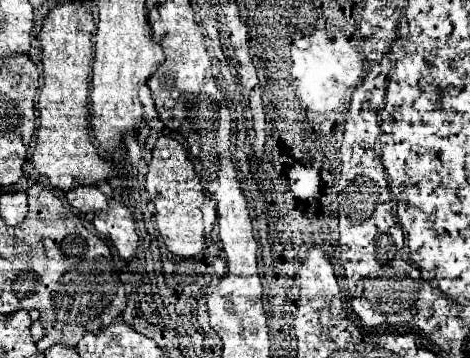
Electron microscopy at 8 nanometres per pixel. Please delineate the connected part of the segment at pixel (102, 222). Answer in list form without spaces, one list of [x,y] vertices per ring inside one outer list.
[[[109,200],[109,208],[105,212],[95,212],[93,224],[101,236],[111,240],[121,260],[133,260],[139,236],[129,208],[117,200]]]

